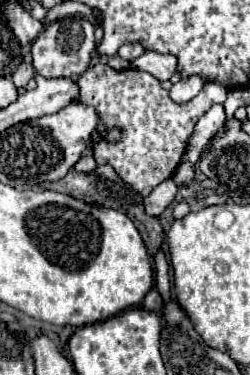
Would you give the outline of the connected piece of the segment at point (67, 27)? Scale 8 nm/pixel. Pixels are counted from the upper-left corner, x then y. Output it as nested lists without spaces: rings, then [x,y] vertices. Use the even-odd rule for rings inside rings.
[[[70,16],[62,18],[54,24],[50,24],[32,44],[32,60],[34,60],[34,70],[36,74],[44,78],[70,78],[70,76],[80,76],[86,72],[92,52],[96,48],[94,40],[94,26],[80,16]]]

